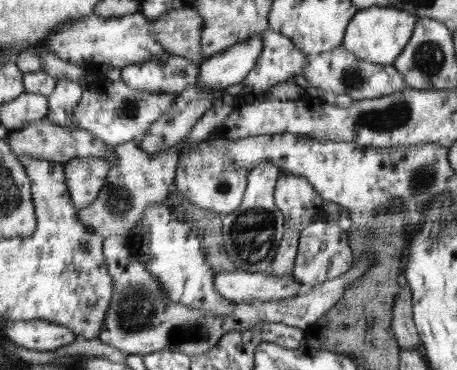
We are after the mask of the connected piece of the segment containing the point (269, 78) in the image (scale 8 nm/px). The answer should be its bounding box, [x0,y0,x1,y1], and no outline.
[222,29,309,109]

